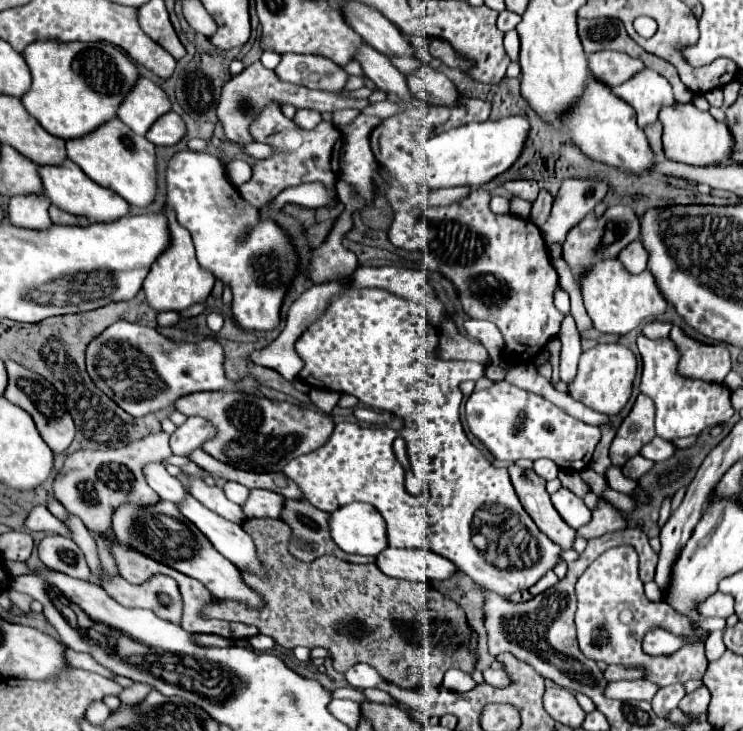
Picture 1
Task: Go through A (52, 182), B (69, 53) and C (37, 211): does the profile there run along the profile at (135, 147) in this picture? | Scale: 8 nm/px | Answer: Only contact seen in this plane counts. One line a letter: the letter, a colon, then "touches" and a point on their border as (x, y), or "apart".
A: touches (97, 182)
B: touches (92, 132)
C: apart

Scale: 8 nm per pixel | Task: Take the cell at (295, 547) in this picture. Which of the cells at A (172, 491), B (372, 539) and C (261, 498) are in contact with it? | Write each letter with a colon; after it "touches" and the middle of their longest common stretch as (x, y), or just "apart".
A: apart
B: touches (340, 547)
C: touches (282, 508)

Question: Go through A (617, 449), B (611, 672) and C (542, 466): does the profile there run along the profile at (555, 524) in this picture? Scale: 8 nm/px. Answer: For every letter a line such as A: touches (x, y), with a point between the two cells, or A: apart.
A: apart
B: apart
C: touches (539, 474)

